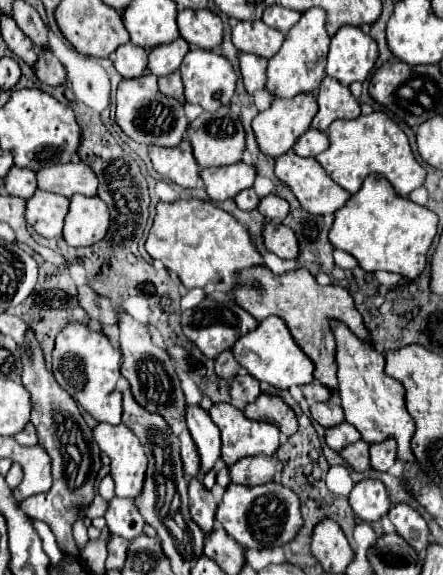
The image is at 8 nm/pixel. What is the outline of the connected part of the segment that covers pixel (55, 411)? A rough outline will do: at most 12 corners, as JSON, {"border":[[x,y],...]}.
{"border":[[34,358],[22,384],[32,396],[40,446],[52,458],[48,494],[20,502],[78,556],[72,524],[94,500],[100,448],[74,398]]}

